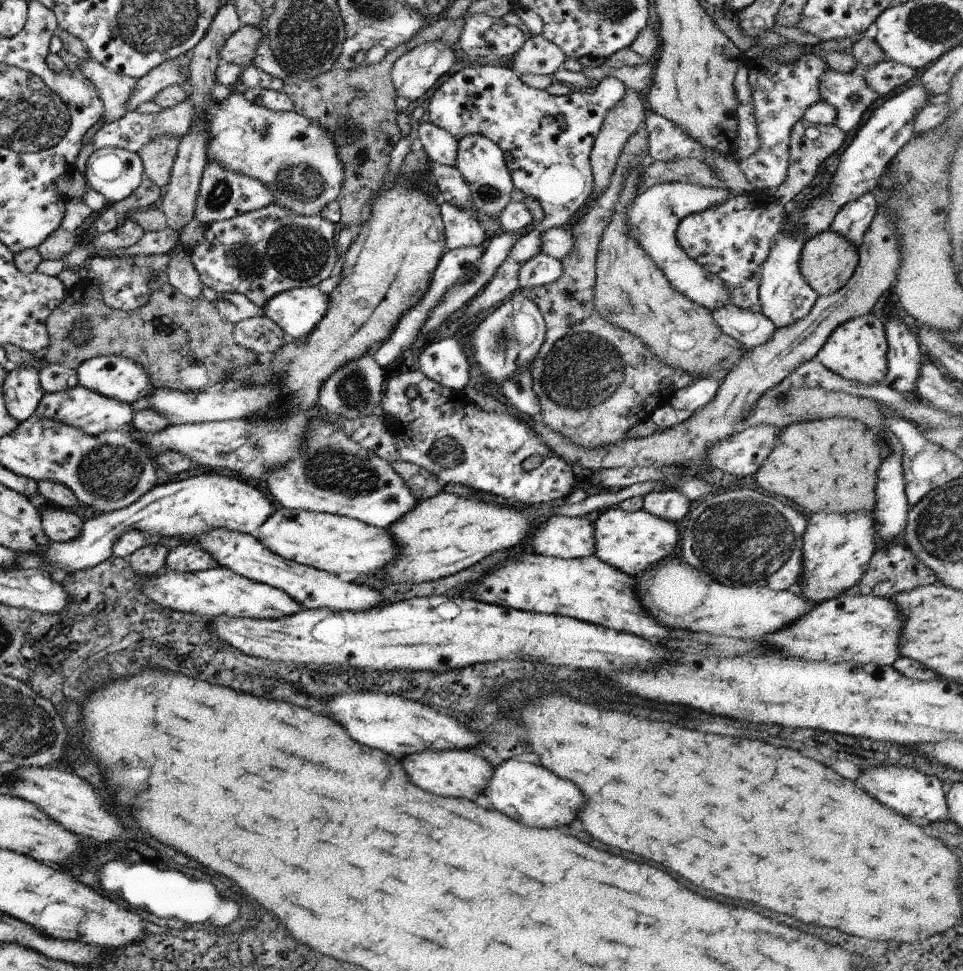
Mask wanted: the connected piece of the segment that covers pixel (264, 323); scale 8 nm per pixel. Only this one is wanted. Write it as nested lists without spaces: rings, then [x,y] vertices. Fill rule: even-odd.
[[[265,315],[250,317],[235,324],[234,340],[255,355],[277,351],[288,342],[285,332]]]

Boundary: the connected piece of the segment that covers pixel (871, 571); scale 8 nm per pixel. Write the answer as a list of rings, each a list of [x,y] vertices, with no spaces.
[[[900,540],[890,542],[880,546],[872,555],[868,570],[862,575],[856,586],[853,586],[845,594],[848,595],[874,595],[875,597],[890,597],[897,595],[898,592],[907,591],[919,586],[931,585],[938,582],[934,572],[925,564],[922,564],[913,552],[902,545]]]

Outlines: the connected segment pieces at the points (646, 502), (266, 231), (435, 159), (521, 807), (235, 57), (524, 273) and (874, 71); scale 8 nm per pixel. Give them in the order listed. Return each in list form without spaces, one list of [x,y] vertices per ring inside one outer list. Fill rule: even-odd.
[[[667,487],[643,497],[643,509],[651,515],[677,524],[689,513],[690,502],[683,494]]]
[[[266,205],[226,221],[206,225],[205,239],[199,246],[190,249],[190,256],[203,285],[217,293],[241,292],[254,304],[263,307],[275,294],[290,289],[316,287],[336,272],[340,260],[334,243],[335,224],[321,215],[309,217],[296,214],[280,205]]]
[[[428,122],[420,125],[417,144],[424,149],[430,162],[456,167],[458,140],[446,130]]]
[[[518,760],[504,761],[495,767],[484,794],[502,814],[536,828],[556,828],[572,824],[586,804],[584,794],[578,790],[576,784],[570,784],[570,780],[562,780],[542,766]]]
[[[263,26],[240,27],[224,43],[220,54],[220,62],[229,62],[239,66],[242,70],[253,64],[259,44],[263,40],[265,31]]]
[[[540,251],[522,264],[519,270],[519,286],[532,288],[553,283],[562,273],[562,263]]]
[[[882,61],[870,68],[861,68],[867,83],[880,95],[888,96],[898,92],[900,86],[906,86],[914,78],[916,70],[911,66],[896,62]]]

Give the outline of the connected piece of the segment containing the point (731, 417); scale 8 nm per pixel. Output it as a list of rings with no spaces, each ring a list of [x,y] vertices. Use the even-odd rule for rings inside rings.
[[[885,207],[878,208],[859,246],[859,262],[850,280],[834,294],[818,297],[813,309],[797,323],[782,329],[775,329],[772,338],[765,345],[758,345],[747,350],[737,365],[728,371],[720,382],[716,396],[702,408],[691,414],[685,414],[680,423],[673,427],[654,431],[650,436],[627,438],[614,444],[602,445],[598,448],[585,449],[573,443],[569,438],[554,432],[540,417],[520,415],[524,421],[547,446],[547,454],[556,455],[570,464],[578,464],[583,469],[593,472],[602,469],[626,467],[627,469],[673,467],[687,469],[690,477],[701,478],[702,470],[712,466],[707,461],[711,446],[734,436],[740,430],[740,424],[747,419],[749,410],[755,405],[763,393],[783,381],[797,367],[816,358],[817,352],[826,344],[828,337],[842,323],[850,319],[878,311],[883,299],[895,284],[897,268],[901,261],[897,245],[897,235],[893,220]]]

